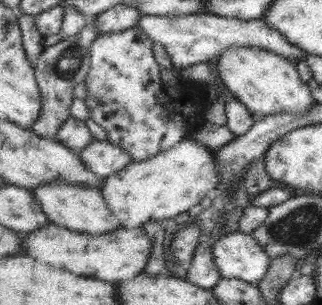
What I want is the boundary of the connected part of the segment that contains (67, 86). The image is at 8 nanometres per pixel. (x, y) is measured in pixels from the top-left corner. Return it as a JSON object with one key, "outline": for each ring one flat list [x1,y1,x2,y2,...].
{"outline":[[93,16,93,19,79,33,63,39,53,46,45,47,35,59,34,76,42,99,41,115,31,128,37,137,56,141,59,128,63,122,71,118,70,109,75,98,75,86,84,83,85,77,89,73,91,45,99,35,97,16]]}

